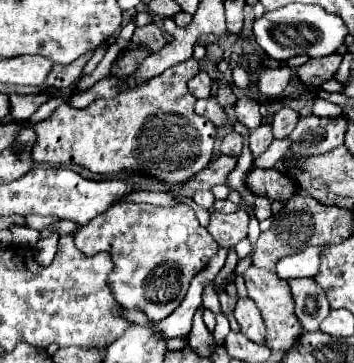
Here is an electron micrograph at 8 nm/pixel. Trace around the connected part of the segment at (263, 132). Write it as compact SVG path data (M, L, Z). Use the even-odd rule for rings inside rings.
M261 124L257 130L253 130L249 136L249 150L251 150L253 158L257 158L261 152L265 152L267 146L271 144L271 140L273 140L273 134L271 134L269 124Z

